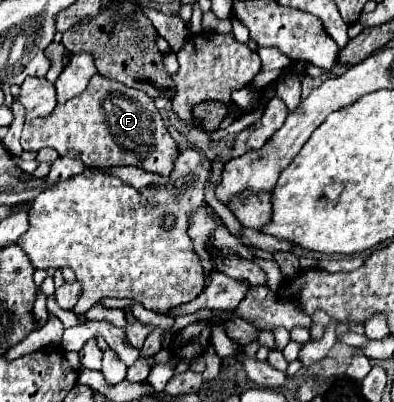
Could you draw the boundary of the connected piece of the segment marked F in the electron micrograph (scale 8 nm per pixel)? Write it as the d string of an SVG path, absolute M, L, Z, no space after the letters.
M95 74L79 96L57 104L47 118L27 122L21 134L21 146L23 150L35 152L55 148L59 156L81 160L85 166L95 168L133 164L165 178L171 174L179 156L179 148L157 112L153 98L101 74Z

